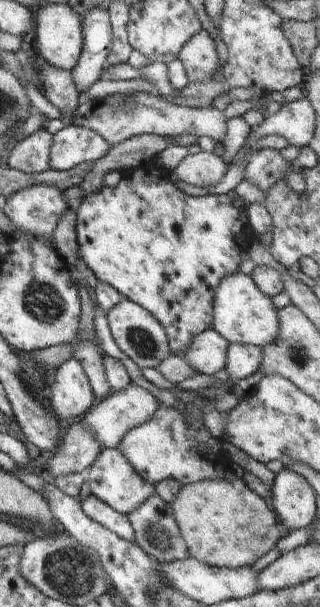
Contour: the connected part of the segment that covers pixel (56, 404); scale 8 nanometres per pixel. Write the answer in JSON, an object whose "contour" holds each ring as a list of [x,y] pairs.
{"contour":[[[73,358],[50,374],[49,388],[51,410],[58,421],[86,415],[95,401],[81,364]]]}

